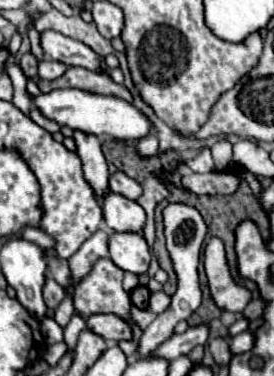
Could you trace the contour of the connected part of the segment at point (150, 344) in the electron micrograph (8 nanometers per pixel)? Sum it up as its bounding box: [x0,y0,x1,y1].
[139,203,207,355]

